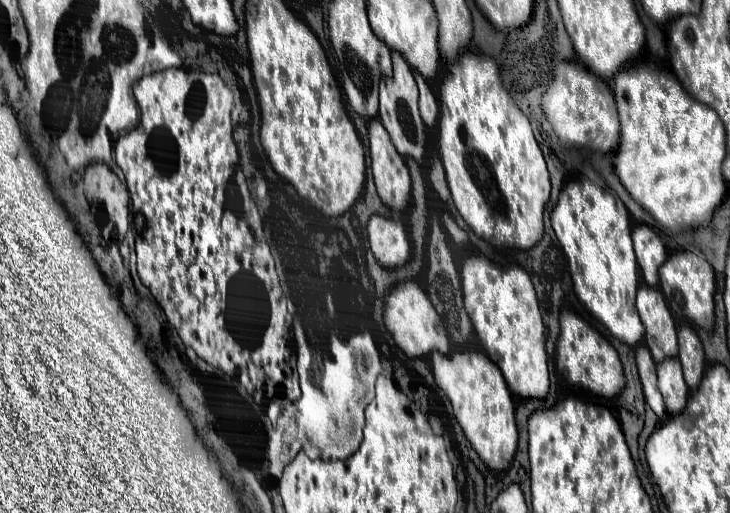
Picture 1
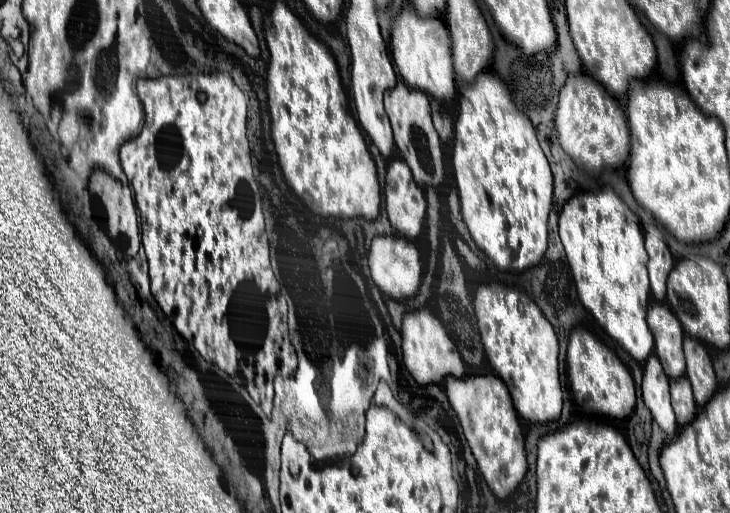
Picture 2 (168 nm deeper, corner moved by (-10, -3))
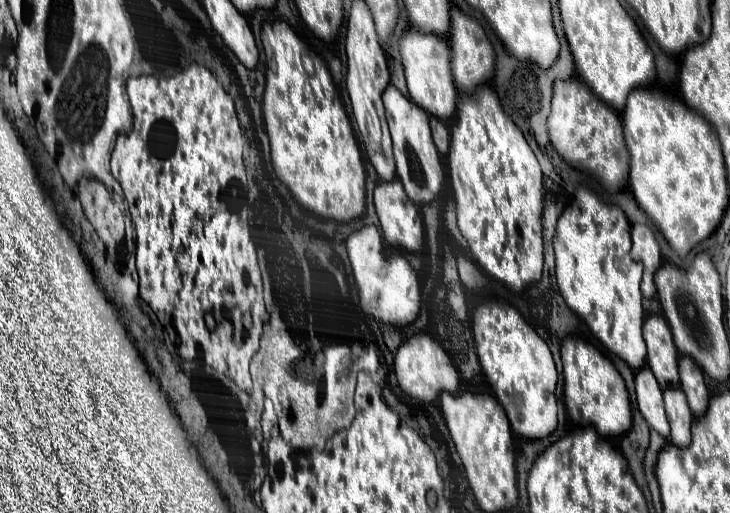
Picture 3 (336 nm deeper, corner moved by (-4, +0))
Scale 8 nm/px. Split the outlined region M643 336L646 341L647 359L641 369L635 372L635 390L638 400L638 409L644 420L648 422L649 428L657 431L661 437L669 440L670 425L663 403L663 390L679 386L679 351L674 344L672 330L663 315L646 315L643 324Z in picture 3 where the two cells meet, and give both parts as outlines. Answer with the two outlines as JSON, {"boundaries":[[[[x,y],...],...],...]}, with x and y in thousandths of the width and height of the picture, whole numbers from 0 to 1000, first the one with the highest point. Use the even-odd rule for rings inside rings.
{"boundaries":[[[[885,614],[881,655],[888,684],[885,710],[893,719],[904,756],[912,760],[930,752],[930,684],[910,616]]],[[[884,708],[871,721],[870,735],[873,788],[879,813],[888,823],[889,834],[915,860],[919,838],[908,786],[908,760],[899,733],[895,733],[893,719]]]]}

